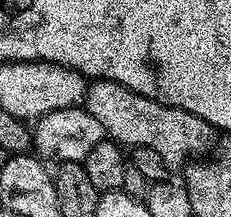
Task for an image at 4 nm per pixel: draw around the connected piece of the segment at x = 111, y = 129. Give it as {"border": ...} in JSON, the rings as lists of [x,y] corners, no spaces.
{"border":[[[110,79],[91,82],[86,88],[84,106],[88,113],[92,113],[92,117],[96,117],[96,121],[100,121],[103,132],[115,143],[126,149],[153,149],[155,153],[160,153],[160,158],[170,169],[181,168],[210,147],[212,129],[203,119],[184,109],[166,107],[163,103],[152,101],[128,89],[123,83],[113,83]]]}

